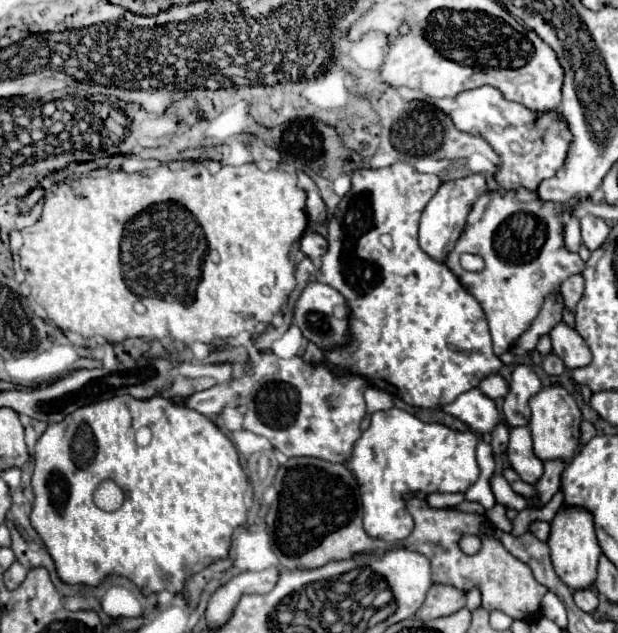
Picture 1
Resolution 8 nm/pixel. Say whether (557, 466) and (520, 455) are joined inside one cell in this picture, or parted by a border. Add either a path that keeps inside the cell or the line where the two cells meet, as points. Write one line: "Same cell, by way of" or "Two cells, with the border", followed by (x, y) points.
Two cells, with the border (510, 468), (513, 468), (519, 474), (519, 477), (522, 479), (522, 482), (537, 485), (539, 479), (543, 476), (544, 473), (544, 462)

